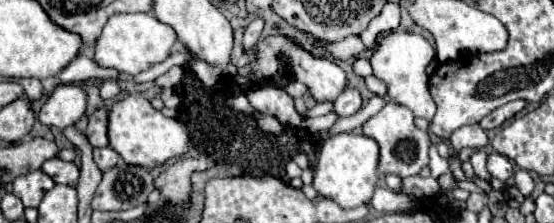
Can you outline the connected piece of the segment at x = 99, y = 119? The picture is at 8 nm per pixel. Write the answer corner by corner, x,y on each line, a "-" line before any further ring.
99,107
91,117
89,117
89,125
85,131
89,143
93,147
107,147
109,139
107,139
107,109

